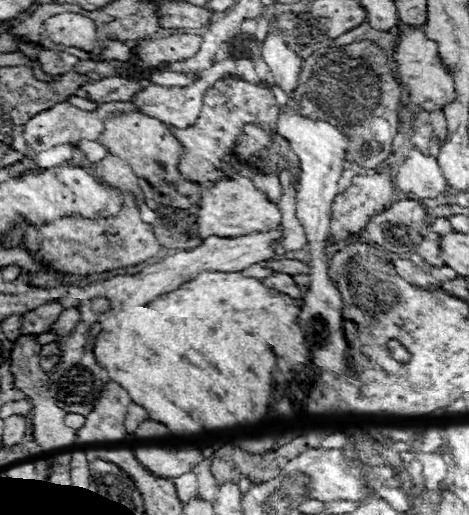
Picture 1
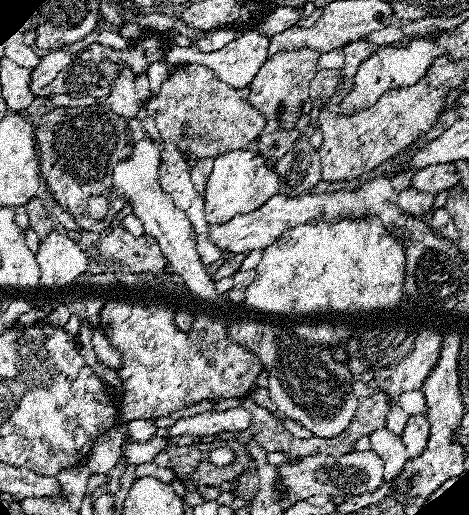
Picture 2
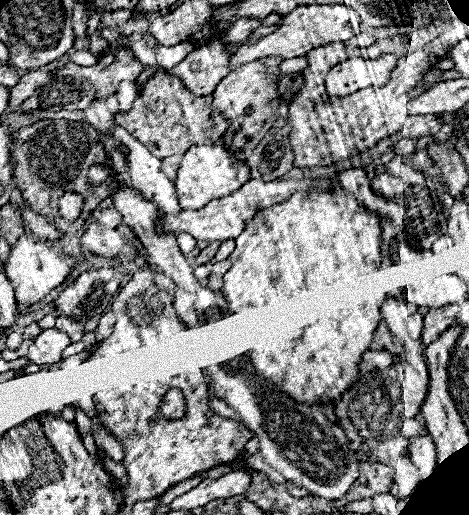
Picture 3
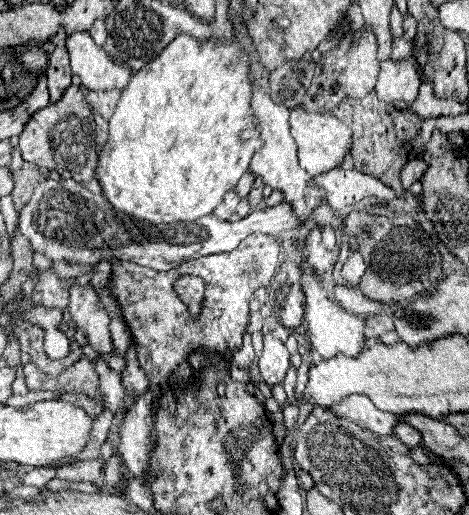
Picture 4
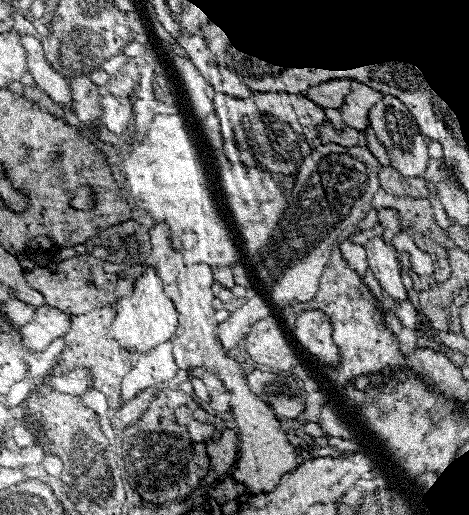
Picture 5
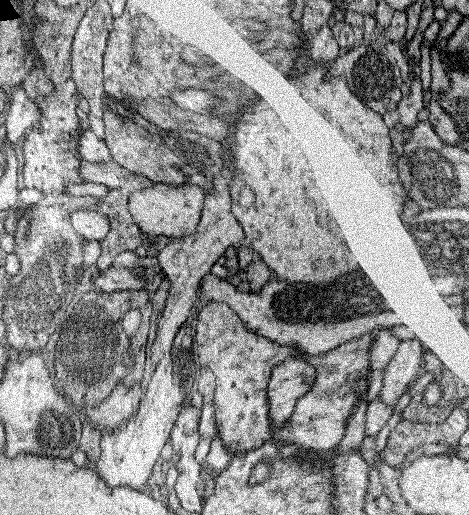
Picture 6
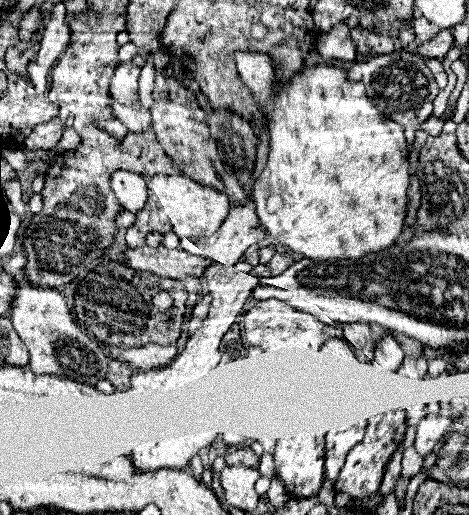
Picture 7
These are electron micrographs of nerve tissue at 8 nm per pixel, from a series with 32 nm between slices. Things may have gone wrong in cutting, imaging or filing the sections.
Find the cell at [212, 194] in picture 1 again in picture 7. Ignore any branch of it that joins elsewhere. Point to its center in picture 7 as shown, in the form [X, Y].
[183, 209]

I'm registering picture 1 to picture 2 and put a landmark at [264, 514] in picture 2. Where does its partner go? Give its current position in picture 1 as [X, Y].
[377, 491]

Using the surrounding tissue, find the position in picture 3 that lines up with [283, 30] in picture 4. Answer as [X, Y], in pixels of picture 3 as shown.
[320, 134]

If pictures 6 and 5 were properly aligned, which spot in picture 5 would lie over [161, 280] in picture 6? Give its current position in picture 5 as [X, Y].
[198, 378]

